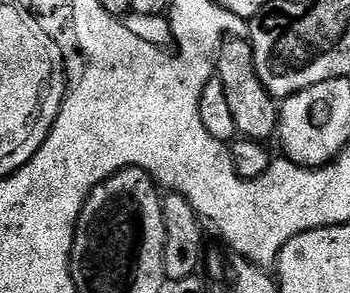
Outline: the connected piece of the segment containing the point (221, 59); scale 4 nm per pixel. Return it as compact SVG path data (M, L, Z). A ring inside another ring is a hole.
M224 36L219 39L216 48L215 77L222 80L226 88L229 107L234 115L236 132L240 138L251 138L254 142L267 143L268 137L277 133L280 125L280 112L277 99L262 84L258 68L254 64L252 43L247 37L232 38Z

